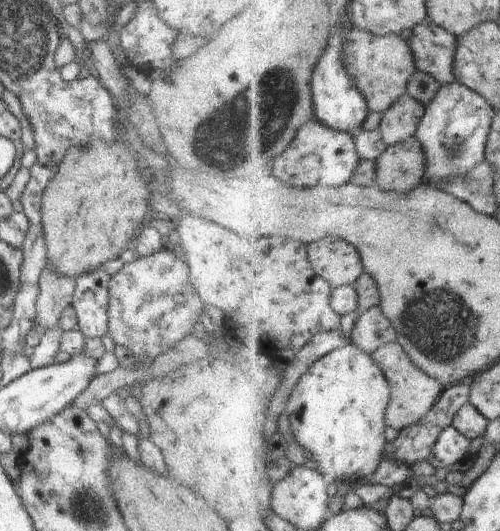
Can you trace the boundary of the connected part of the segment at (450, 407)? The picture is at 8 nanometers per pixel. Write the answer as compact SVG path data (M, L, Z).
M466 383L448 387L440 401L433 407L433 411L424 420L403 429L400 435L391 442L392 445L388 451L389 457L392 460L408 462L410 465L416 463L416 461L422 461L422 459L428 460L433 455L434 448L437 447L437 441L441 439L442 432L453 425L461 409L471 402L471 393L471 385L466 385Z

